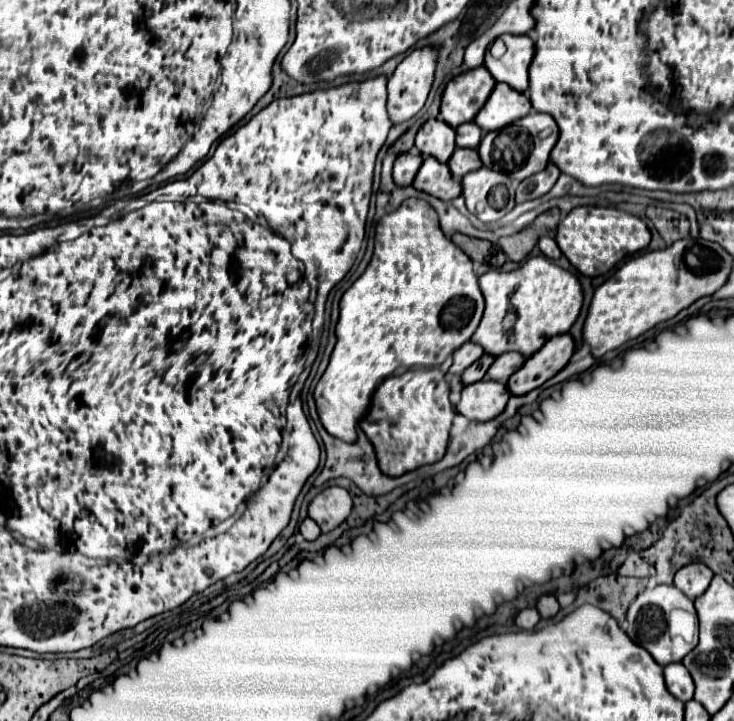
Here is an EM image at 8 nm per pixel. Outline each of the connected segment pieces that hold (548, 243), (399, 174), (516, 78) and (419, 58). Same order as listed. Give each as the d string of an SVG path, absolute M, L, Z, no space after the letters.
M541 237L539 239L539 249L543 251L545 257L549 259L559 259L561 257L561 249L557 247L557 243L551 237Z
M401 153L395 159L395 165L393 165L393 179L397 181L397 185L411 185L411 181L415 179L421 163L423 163L421 155Z
M503 35L501 37L507 53L501 59L493 59L491 53L485 53L485 67L495 81L511 85L515 91L527 91L529 77L527 69L535 55L535 41L529 35Z
M421 47L411 51L393 71L393 75L389 77L387 83L387 91L389 91L389 101L387 101L387 111L389 111L389 119L393 123L403 123L409 121L427 101L431 83L433 83L433 73L435 73L435 63L437 63L439 51L433 47Z

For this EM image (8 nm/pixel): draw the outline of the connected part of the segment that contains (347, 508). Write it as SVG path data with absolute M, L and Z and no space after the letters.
M327 487L309 503L309 517L321 527L321 533L333 531L351 513L353 501L347 489Z

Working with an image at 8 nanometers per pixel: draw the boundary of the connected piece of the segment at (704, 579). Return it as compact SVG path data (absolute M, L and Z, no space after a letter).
M689 563L675 573L675 587L689 599L697 599L709 587L713 571L703 563Z

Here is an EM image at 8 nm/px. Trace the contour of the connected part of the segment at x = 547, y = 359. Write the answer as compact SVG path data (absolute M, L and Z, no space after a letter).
M569 333L551 337L543 345L543 349L539 349L531 357L527 357L523 367L515 375L509 377L507 389L515 397L519 397L519 395L525 395L529 391L541 387L547 379L557 375L567 365L567 361L573 355L573 347L575 345L573 345L573 339Z

